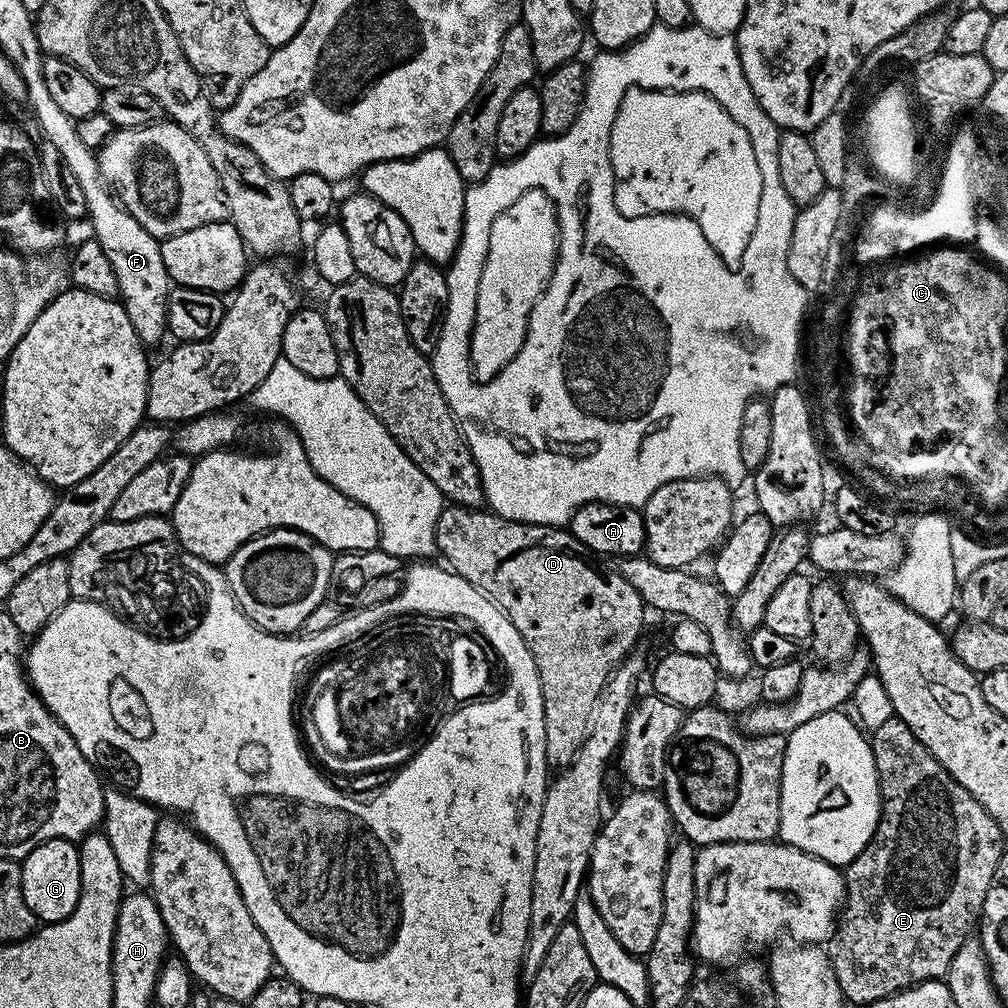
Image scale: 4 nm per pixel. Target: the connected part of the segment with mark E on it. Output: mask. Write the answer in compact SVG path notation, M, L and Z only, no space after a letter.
M893 714L882 726L871 729L870 743L880 783L880 821L871 842L843 869L844 903L830 948L834 974L845 1001L864 1006L903 988L947 977L954 954L977 927L998 862L1006 851L1006 834L998 822L918 742L906 722Z

